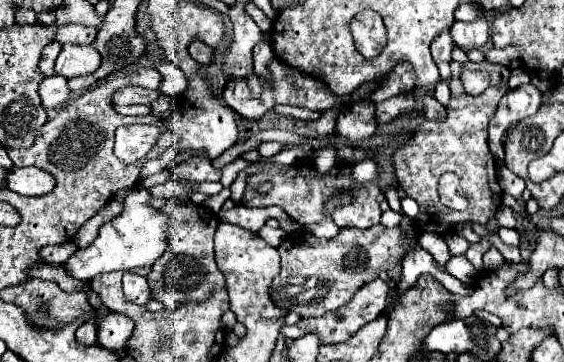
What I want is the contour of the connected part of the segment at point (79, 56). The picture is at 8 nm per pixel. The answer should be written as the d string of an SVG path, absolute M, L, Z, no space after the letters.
M64 44L60 56L56 58L54 70L58 76L76 78L76 76L94 74L98 66L100 66L100 54L94 50L94 46Z

